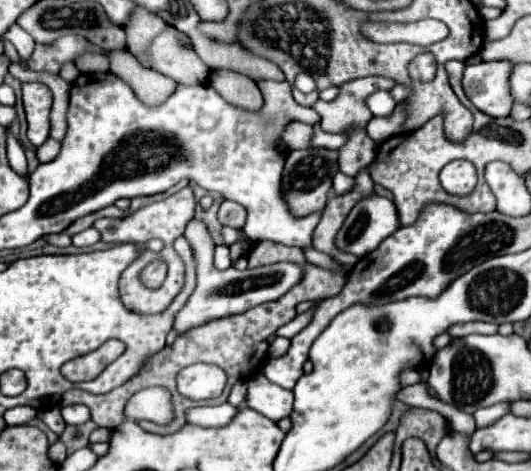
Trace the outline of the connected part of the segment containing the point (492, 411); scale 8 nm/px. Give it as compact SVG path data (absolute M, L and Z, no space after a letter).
M499 403L499 405L493 405L493 407L485 407L481 411L475 411L477 427L491 425L491 423L495 423L497 419L501 419L507 413L509 413L509 403Z

